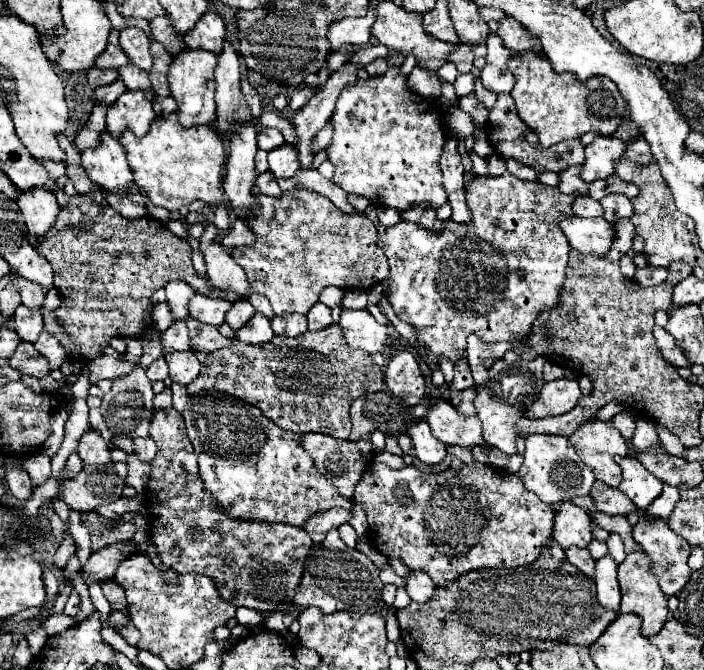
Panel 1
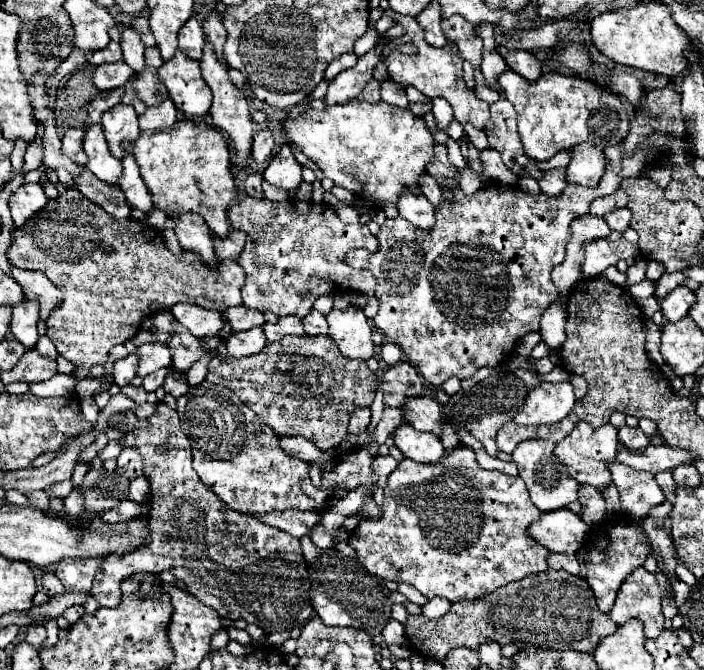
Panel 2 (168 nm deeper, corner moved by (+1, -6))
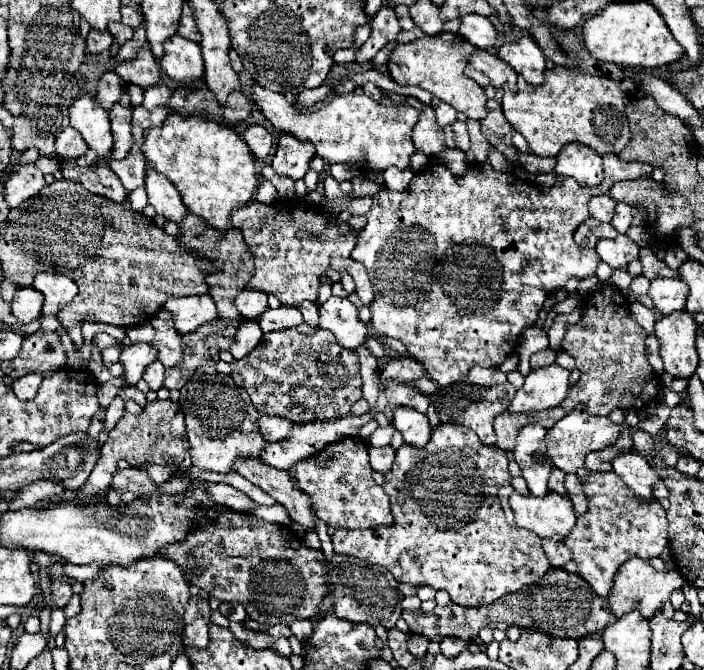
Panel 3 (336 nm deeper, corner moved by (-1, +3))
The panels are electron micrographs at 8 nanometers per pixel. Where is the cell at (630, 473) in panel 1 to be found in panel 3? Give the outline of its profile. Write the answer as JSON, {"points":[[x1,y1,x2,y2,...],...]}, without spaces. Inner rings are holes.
{"points":[[629,453,613,459,613,471,635,491,639,497,653,497,653,485,659,481,659,475,651,469,647,457,639,453]]}

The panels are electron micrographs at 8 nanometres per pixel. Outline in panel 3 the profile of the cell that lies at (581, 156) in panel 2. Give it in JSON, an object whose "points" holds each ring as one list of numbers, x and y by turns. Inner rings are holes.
{"points":[[569,143,557,155,557,175,573,177,579,185,599,185,603,181,603,159,587,145]]}

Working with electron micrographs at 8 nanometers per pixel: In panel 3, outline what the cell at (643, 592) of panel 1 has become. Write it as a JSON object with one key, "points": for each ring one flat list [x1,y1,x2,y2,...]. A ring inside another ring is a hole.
{"points":[[633,557,625,561,615,575,615,585,609,593,609,607,615,613,615,617,625,615,627,611,639,611,645,619,649,619,649,617,655,617,655,613,663,611,663,603,671,597,675,589,681,589,683,585,685,585,685,579,677,569,659,573,649,565,649,561]]}

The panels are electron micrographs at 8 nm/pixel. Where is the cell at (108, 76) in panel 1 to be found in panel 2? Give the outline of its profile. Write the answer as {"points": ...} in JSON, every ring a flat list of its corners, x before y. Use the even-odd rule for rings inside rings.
{"points":[[111,62,111,64,101,64,95,74,93,74,93,82,97,90,111,90,111,88,121,88,129,78,131,78,133,70,123,62]]}

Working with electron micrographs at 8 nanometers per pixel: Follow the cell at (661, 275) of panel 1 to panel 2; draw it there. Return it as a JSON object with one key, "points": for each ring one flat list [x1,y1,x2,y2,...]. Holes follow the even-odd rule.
{"points":[[643,280,643,282,635,284,635,286,631,286,629,292,631,292,633,298,649,298,649,296,653,296,653,292,655,292,655,282]]}

